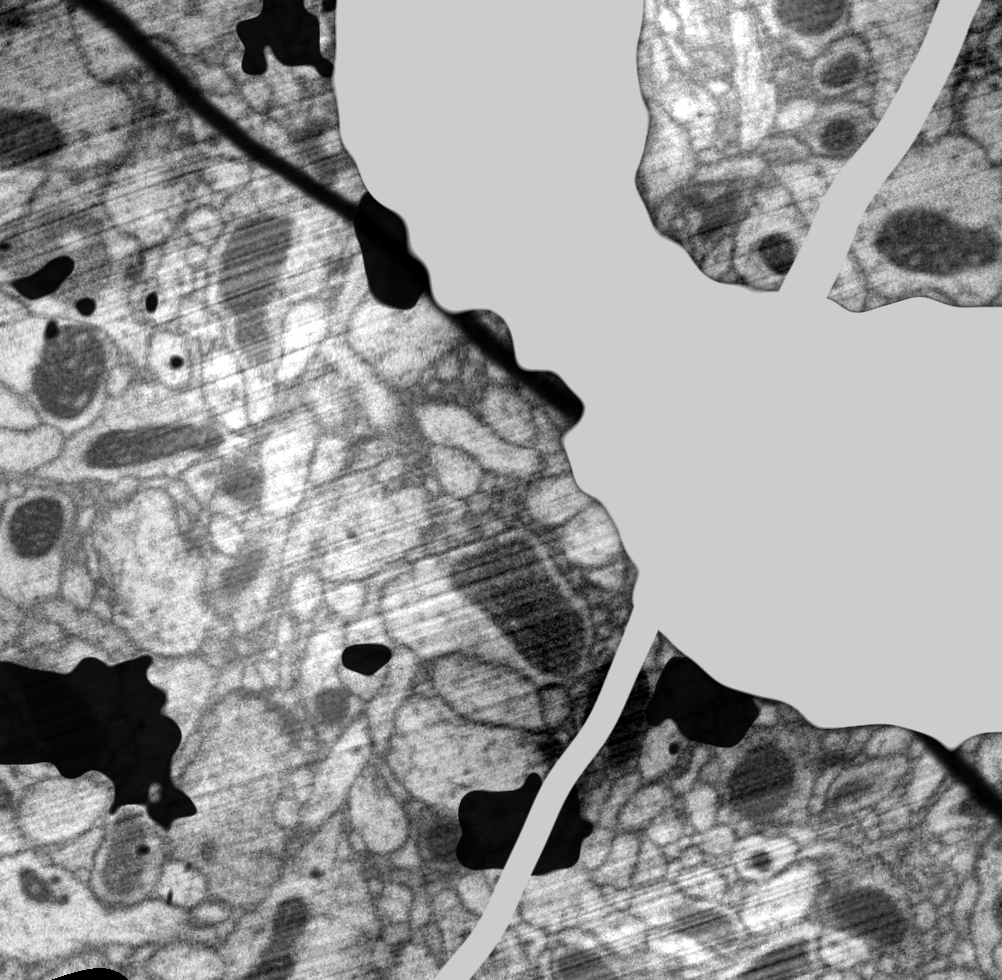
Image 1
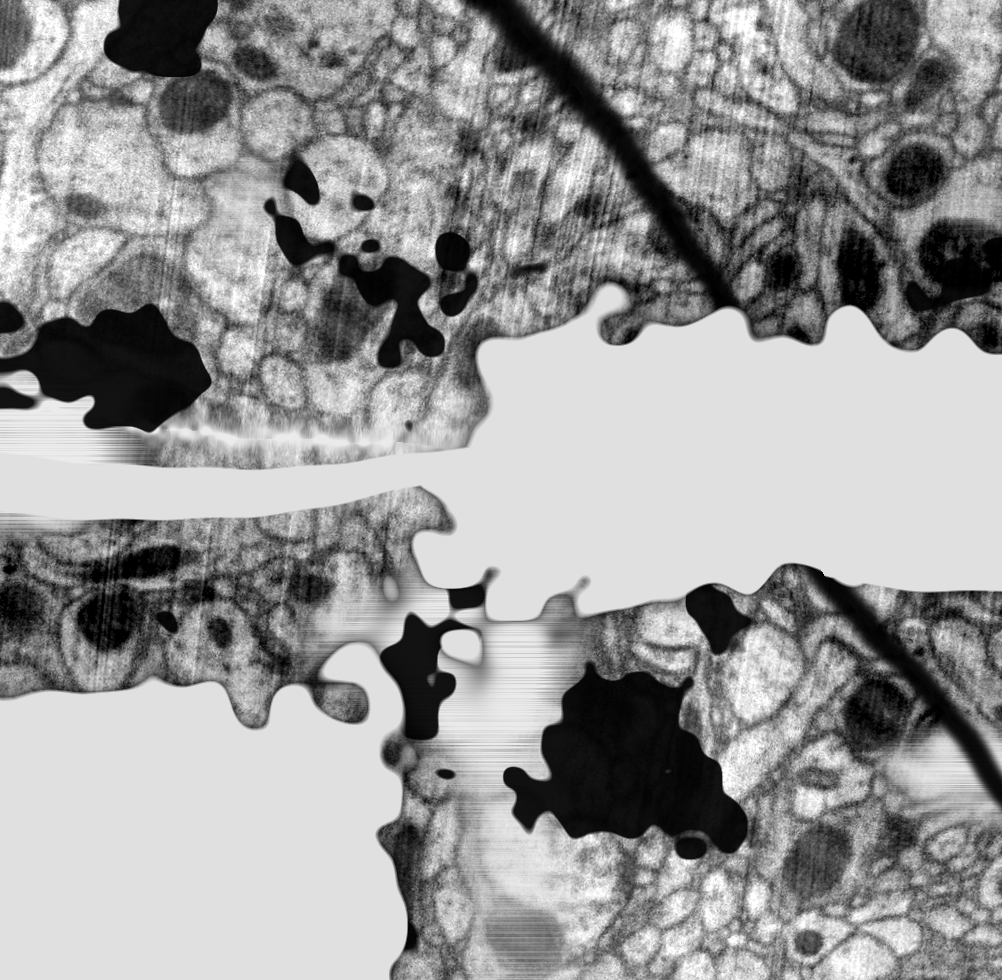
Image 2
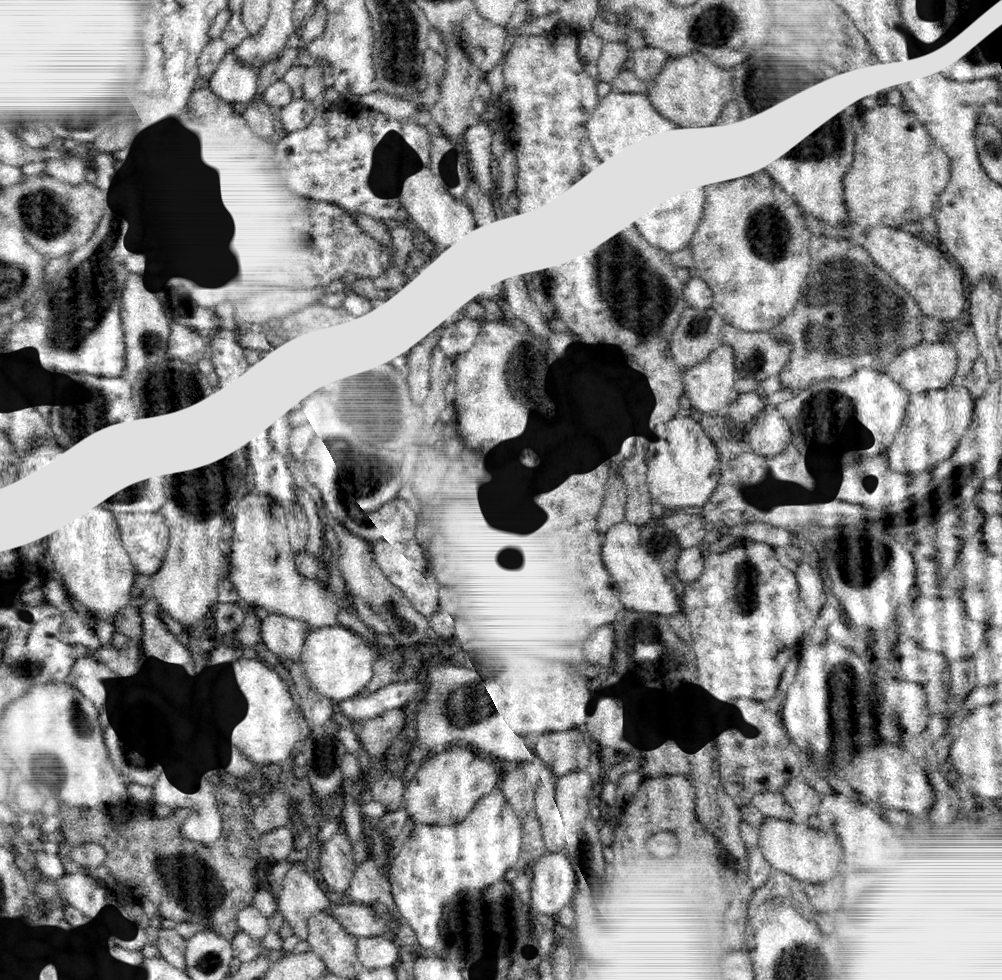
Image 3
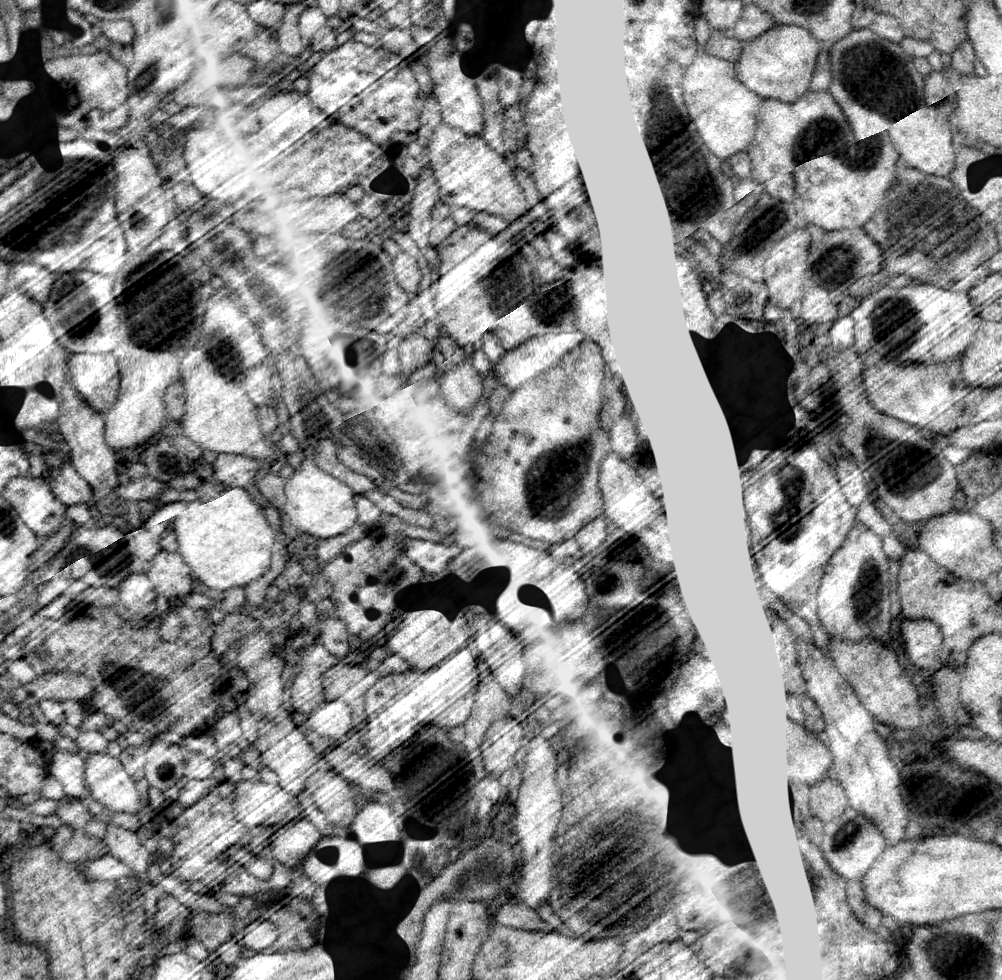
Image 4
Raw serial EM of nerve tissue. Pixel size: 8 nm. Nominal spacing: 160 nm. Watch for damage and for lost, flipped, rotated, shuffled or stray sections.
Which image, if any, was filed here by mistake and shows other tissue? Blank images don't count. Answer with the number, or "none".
none

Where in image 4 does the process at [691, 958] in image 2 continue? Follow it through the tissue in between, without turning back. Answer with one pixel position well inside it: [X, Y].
[290, 843]

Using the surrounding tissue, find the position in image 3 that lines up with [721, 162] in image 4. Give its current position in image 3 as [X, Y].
[668, 252]

